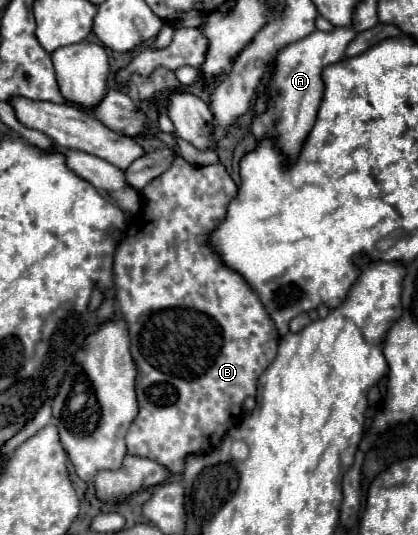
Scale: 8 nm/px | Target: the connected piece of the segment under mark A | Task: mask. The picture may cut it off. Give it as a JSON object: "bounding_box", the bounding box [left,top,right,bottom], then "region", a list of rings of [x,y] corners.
{"bounding_box":[250,26,356,158],"region":[[[350,26],[334,28],[330,32],[314,30],[310,36],[302,38],[294,44],[288,44],[276,56],[276,62],[274,62],[276,74],[274,74],[272,82],[268,84],[268,88],[272,88],[272,92],[276,92],[274,110],[270,108],[268,112],[264,112],[264,116],[260,116],[260,120],[250,122],[250,128],[256,136],[256,140],[266,138],[266,136],[276,136],[278,148],[284,154],[294,158],[300,152],[302,142],[306,140],[308,132],[312,130],[312,126],[316,122],[316,112],[318,112],[318,106],[320,106],[320,100],[324,94],[322,70],[344,58],[344,52],[354,36],[356,36],[356,32]]]}

